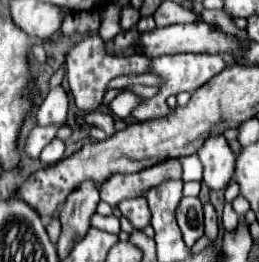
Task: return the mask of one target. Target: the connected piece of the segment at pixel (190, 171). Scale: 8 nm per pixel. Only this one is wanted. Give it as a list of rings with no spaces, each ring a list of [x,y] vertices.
[[[196,155],[182,157],[182,167],[184,167],[182,181],[202,181],[202,163]]]

